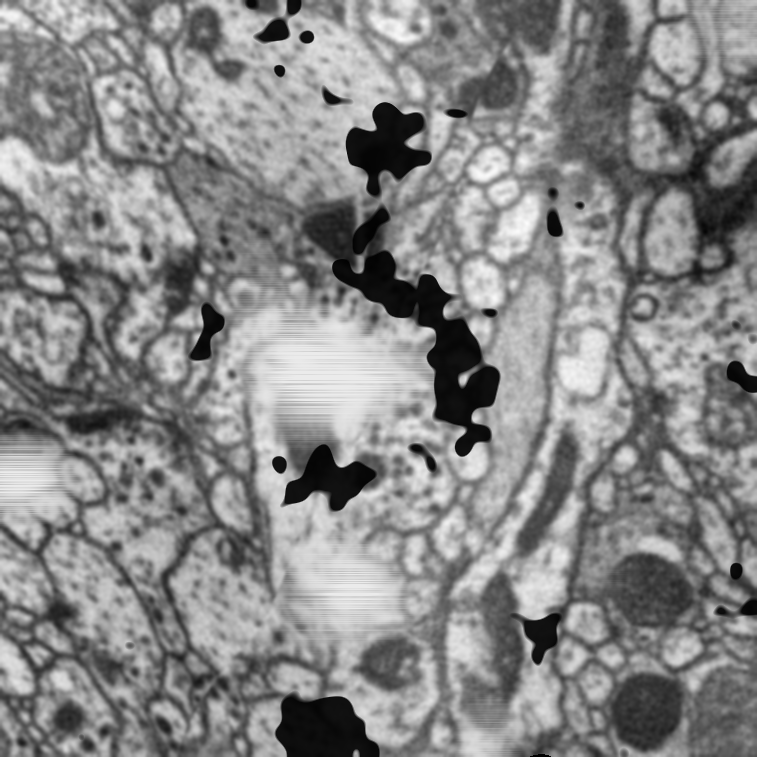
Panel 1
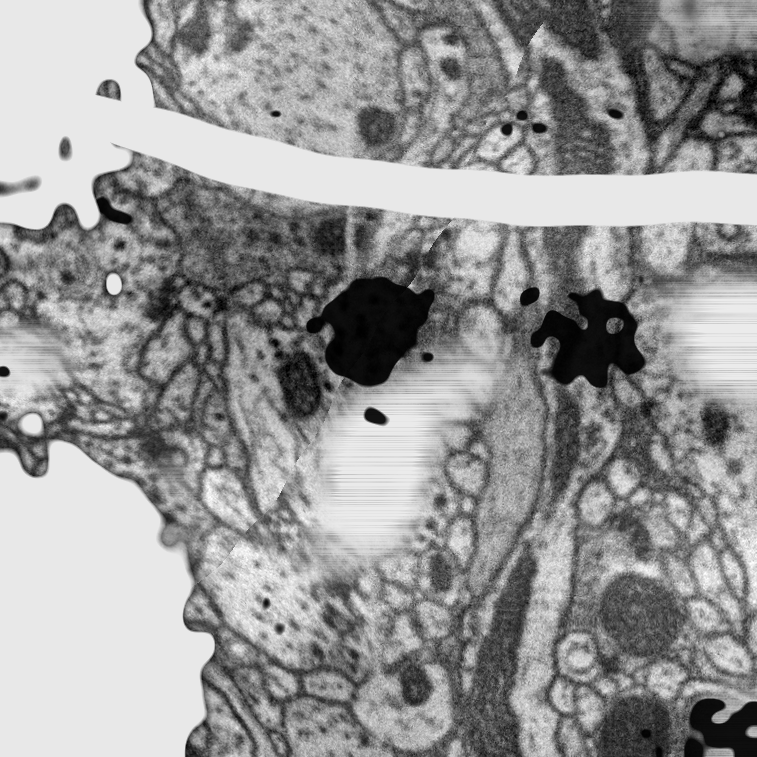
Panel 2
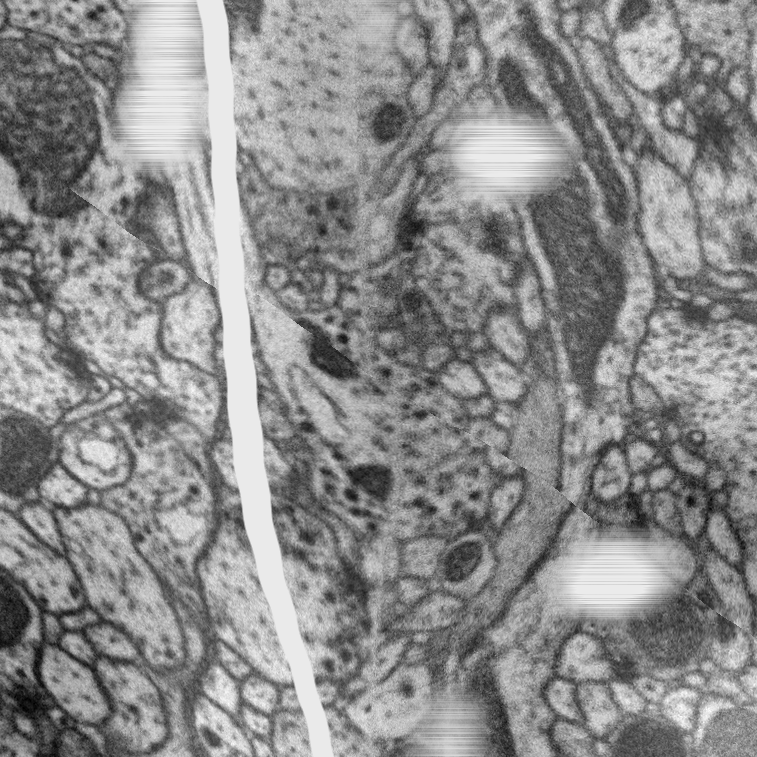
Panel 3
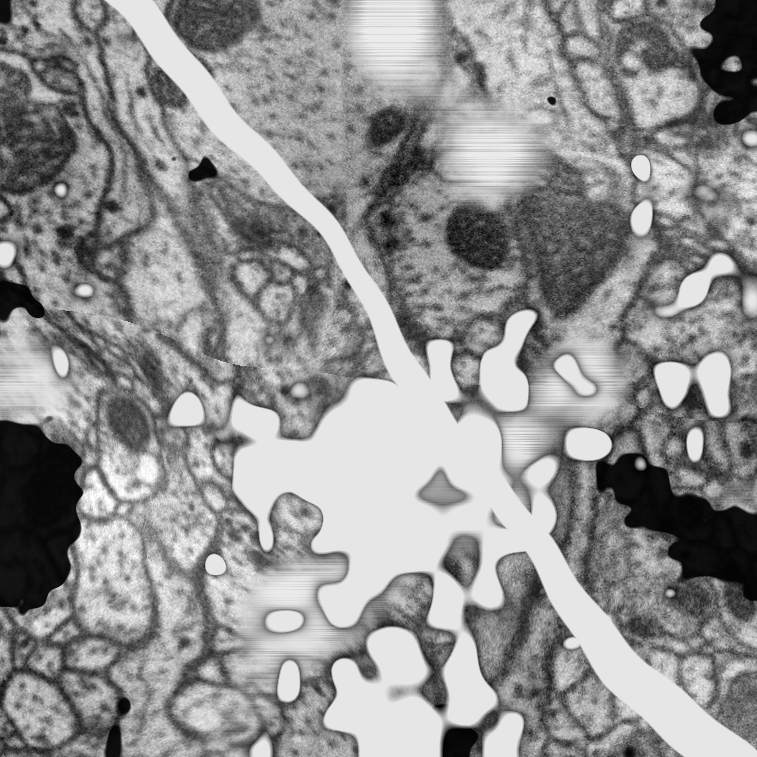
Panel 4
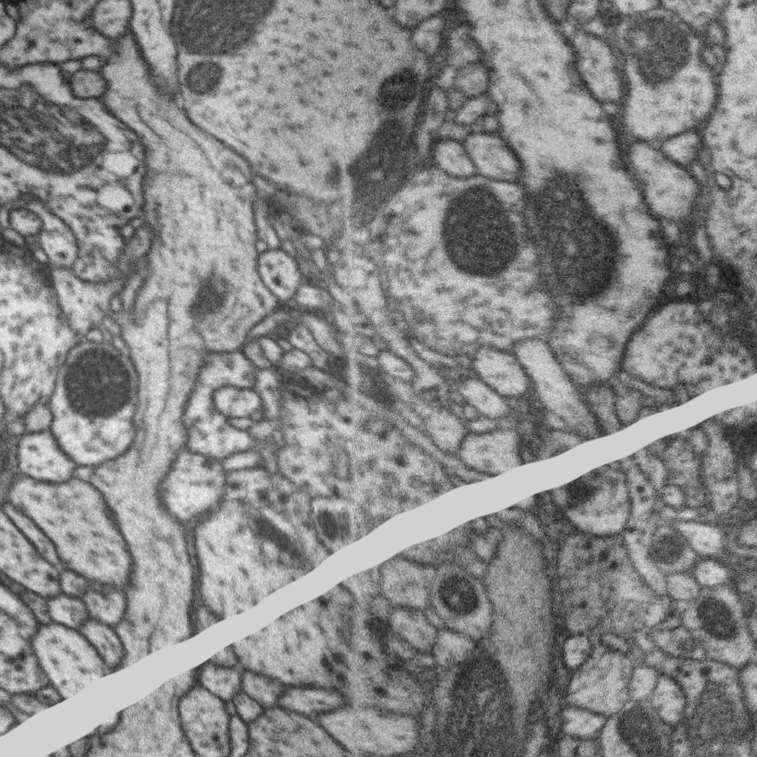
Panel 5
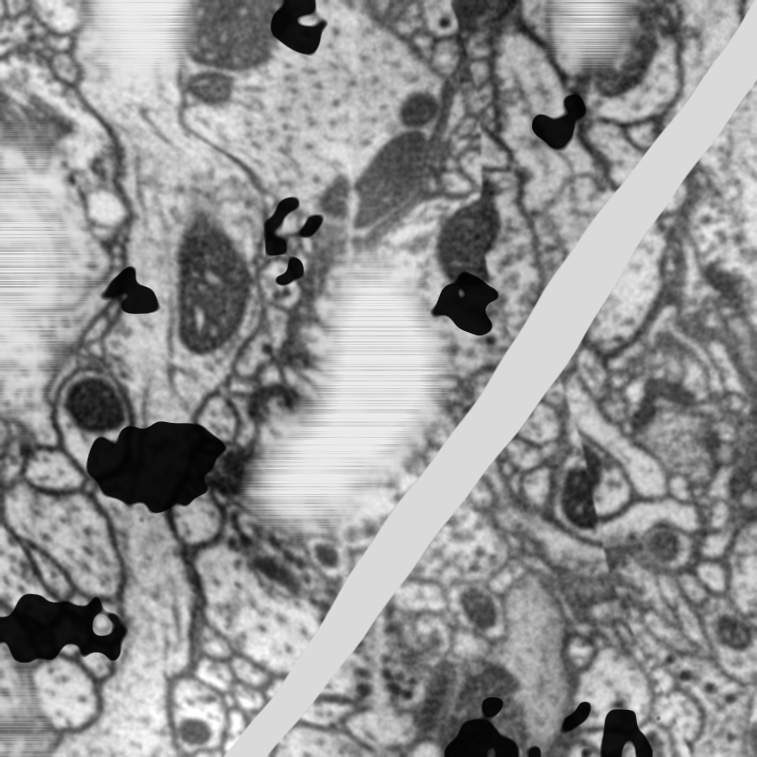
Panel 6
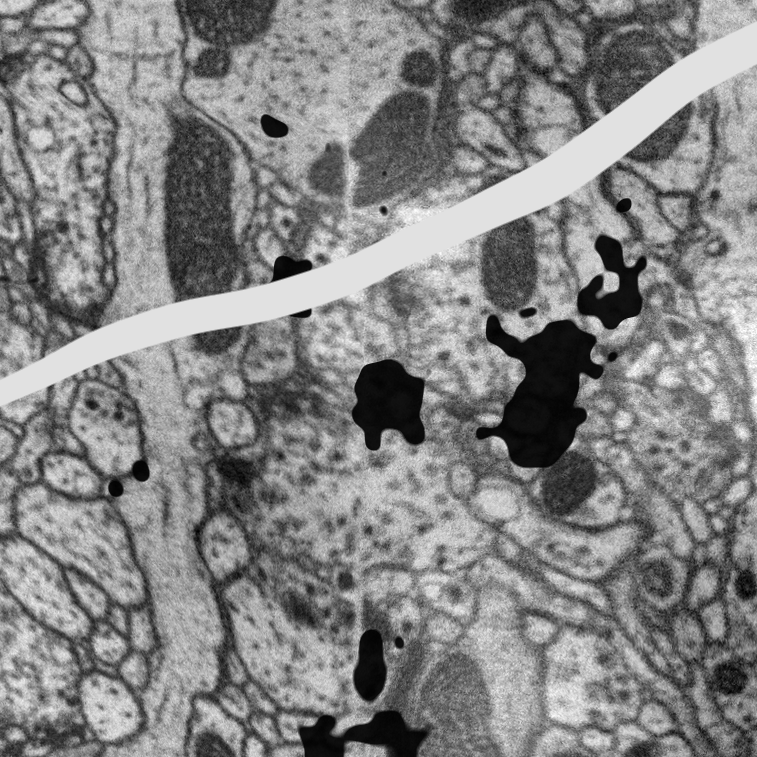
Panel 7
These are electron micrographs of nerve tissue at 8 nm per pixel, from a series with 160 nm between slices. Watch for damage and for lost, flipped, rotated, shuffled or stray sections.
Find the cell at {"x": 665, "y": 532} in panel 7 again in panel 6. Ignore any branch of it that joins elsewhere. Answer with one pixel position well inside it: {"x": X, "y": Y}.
{"x": 581, "y": 409}

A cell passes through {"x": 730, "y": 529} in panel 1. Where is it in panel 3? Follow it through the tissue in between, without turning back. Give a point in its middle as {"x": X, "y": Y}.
{"x": 732, "y": 586}

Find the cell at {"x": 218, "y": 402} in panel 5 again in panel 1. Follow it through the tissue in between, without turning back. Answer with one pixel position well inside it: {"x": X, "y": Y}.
{"x": 229, "y": 499}

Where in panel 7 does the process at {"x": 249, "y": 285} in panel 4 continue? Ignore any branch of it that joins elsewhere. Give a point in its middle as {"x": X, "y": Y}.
{"x": 269, "y": 247}

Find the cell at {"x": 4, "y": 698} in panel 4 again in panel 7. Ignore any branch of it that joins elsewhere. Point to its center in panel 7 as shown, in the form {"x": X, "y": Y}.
{"x": 109, "y": 708}

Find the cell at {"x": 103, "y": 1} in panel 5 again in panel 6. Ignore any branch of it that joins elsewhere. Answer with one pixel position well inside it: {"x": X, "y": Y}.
{"x": 62, "y": 12}

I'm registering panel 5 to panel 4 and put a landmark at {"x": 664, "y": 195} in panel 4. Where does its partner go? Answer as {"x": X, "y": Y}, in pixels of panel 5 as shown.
{"x": 675, "y": 211}

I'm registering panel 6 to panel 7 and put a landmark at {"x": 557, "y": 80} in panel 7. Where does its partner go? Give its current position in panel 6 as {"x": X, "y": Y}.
{"x": 546, "y": 75}

